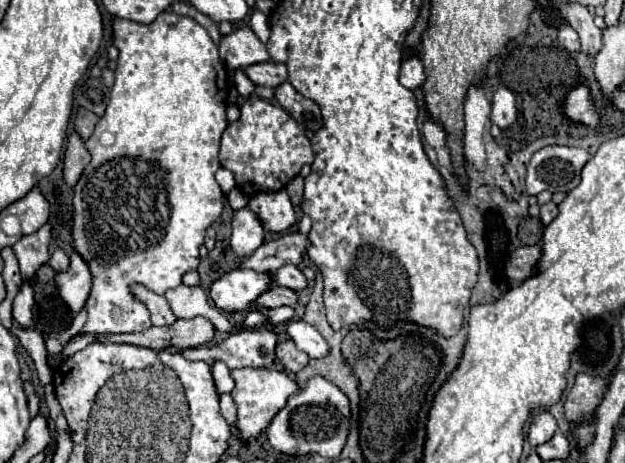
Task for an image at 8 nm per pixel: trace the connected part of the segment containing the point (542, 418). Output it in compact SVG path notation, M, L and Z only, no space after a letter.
M539 410L533 420L531 420L531 428L529 428L529 442L531 446L539 446L549 442L549 438L555 434L557 430L557 422L553 418L551 412L547 410Z

